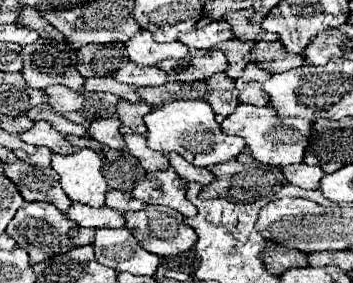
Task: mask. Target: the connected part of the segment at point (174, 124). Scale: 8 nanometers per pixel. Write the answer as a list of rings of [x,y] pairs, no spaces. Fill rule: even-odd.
[[[180,100],[180,102],[168,102],[164,106],[158,106],[154,112],[144,116],[144,122],[148,126],[148,146],[158,152],[180,152],[188,162],[196,166],[210,168],[220,162],[228,162],[230,158],[236,158],[240,152],[244,152],[246,144],[240,140],[240,136],[228,136],[220,132],[220,124],[216,122],[216,114],[212,112],[212,106],[206,100]]]

